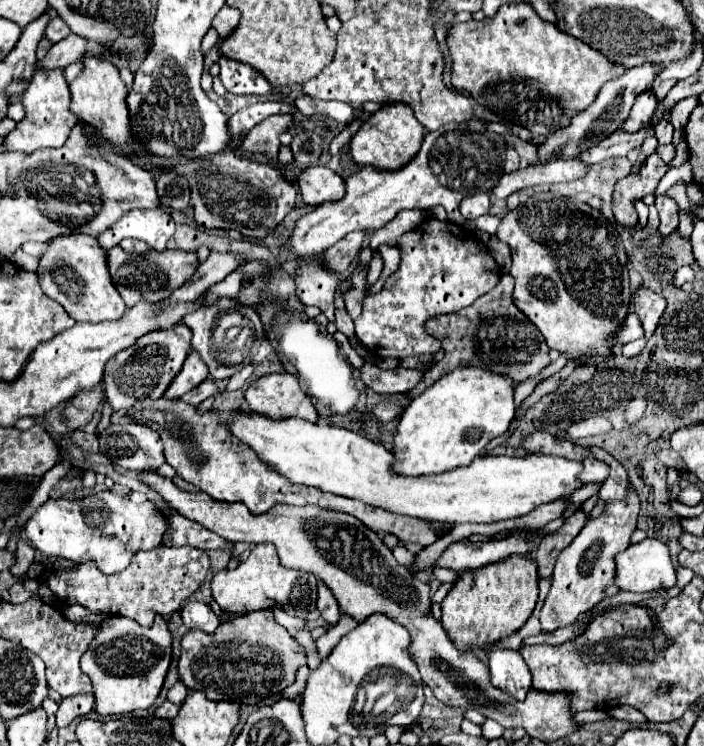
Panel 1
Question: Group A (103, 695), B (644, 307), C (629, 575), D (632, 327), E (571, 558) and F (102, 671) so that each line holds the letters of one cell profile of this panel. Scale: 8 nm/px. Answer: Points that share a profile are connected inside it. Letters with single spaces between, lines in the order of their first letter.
A F
B
C
D
E

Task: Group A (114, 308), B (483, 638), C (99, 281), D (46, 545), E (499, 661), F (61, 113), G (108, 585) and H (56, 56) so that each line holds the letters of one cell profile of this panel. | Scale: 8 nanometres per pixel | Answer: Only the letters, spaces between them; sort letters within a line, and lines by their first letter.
A C
B
D
E
F
G
H

